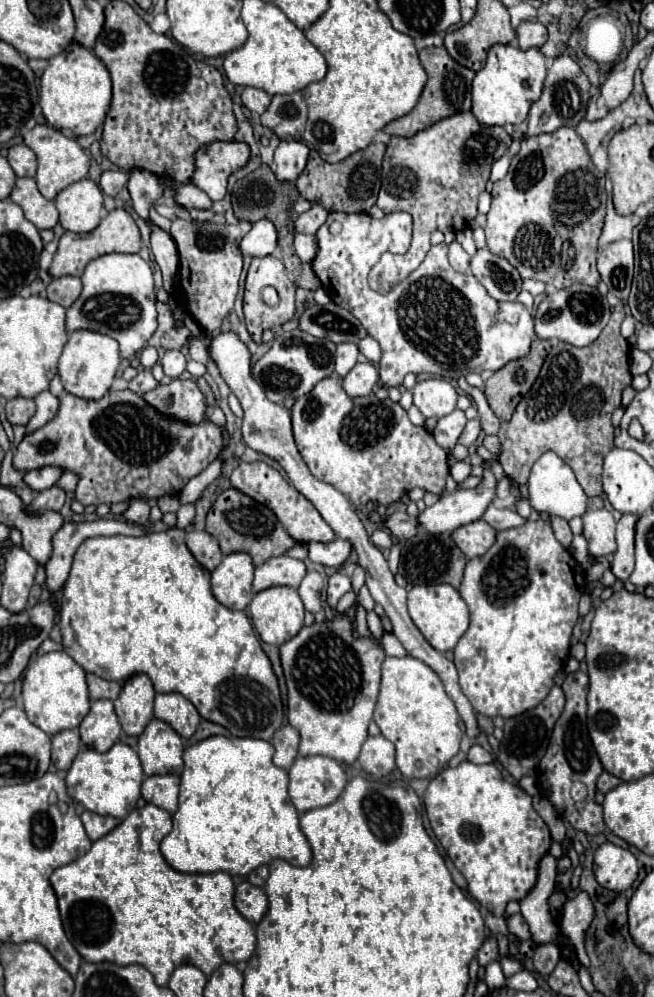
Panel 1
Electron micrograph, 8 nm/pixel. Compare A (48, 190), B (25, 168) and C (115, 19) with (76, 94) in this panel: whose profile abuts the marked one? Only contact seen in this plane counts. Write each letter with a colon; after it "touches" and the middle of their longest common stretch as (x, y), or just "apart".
A: touches (62, 131)
B: apart
C: touches (110, 81)

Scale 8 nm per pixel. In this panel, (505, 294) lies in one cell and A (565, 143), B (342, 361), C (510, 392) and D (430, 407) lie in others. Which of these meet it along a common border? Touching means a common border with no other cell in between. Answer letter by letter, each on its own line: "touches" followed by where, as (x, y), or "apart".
A: touches (506, 259)
B: apart
C: apart
D: apart

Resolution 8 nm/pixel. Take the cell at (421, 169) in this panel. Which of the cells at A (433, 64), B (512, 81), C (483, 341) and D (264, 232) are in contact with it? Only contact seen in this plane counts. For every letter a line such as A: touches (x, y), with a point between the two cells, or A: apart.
A: touches (429, 126)
B: touches (485, 124)
C: touches (399, 281)
D: apart

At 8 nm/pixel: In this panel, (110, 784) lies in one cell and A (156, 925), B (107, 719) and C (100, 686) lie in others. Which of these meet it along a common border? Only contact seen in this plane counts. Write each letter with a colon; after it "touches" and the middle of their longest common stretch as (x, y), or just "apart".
A: touches (130, 812)
B: touches (98, 750)
C: apart

